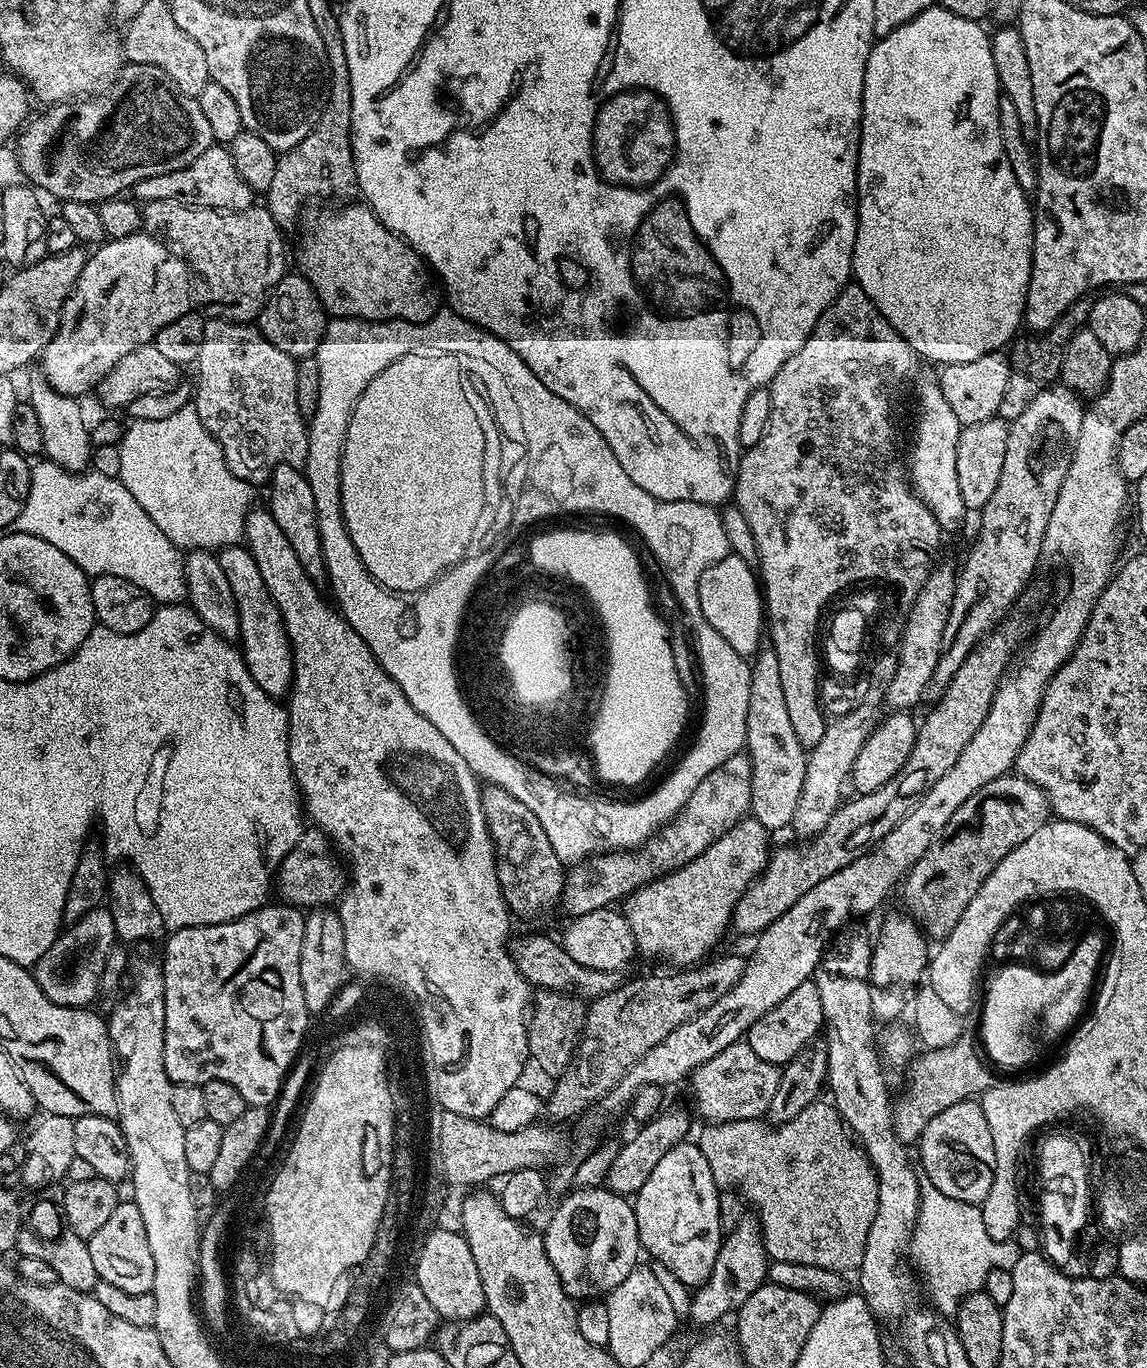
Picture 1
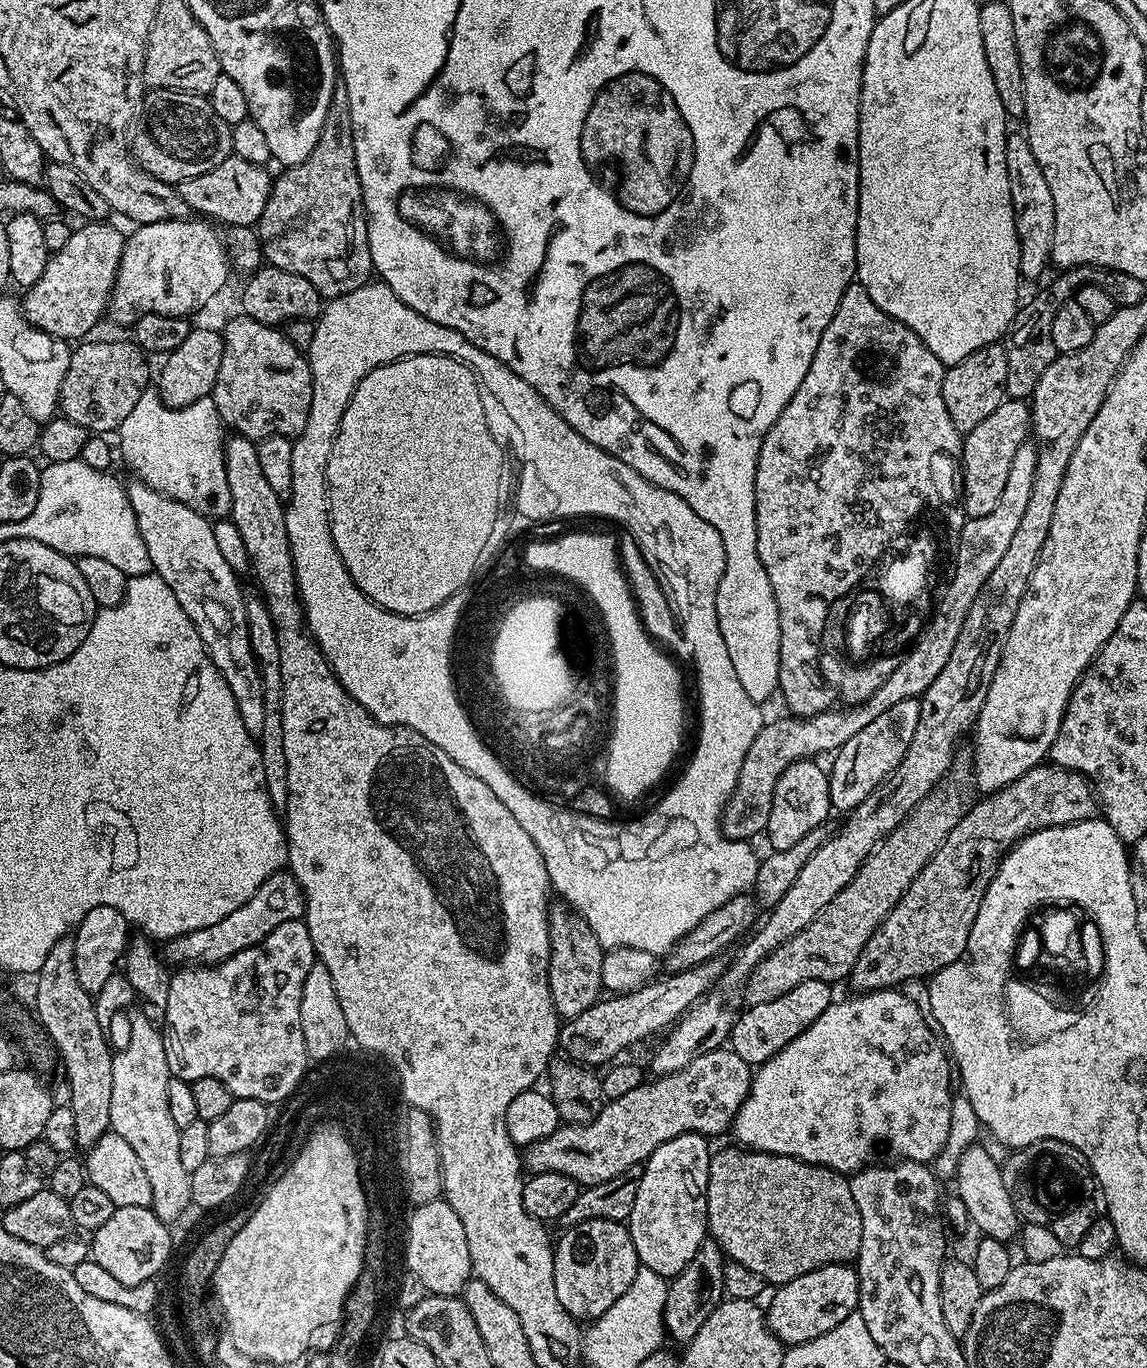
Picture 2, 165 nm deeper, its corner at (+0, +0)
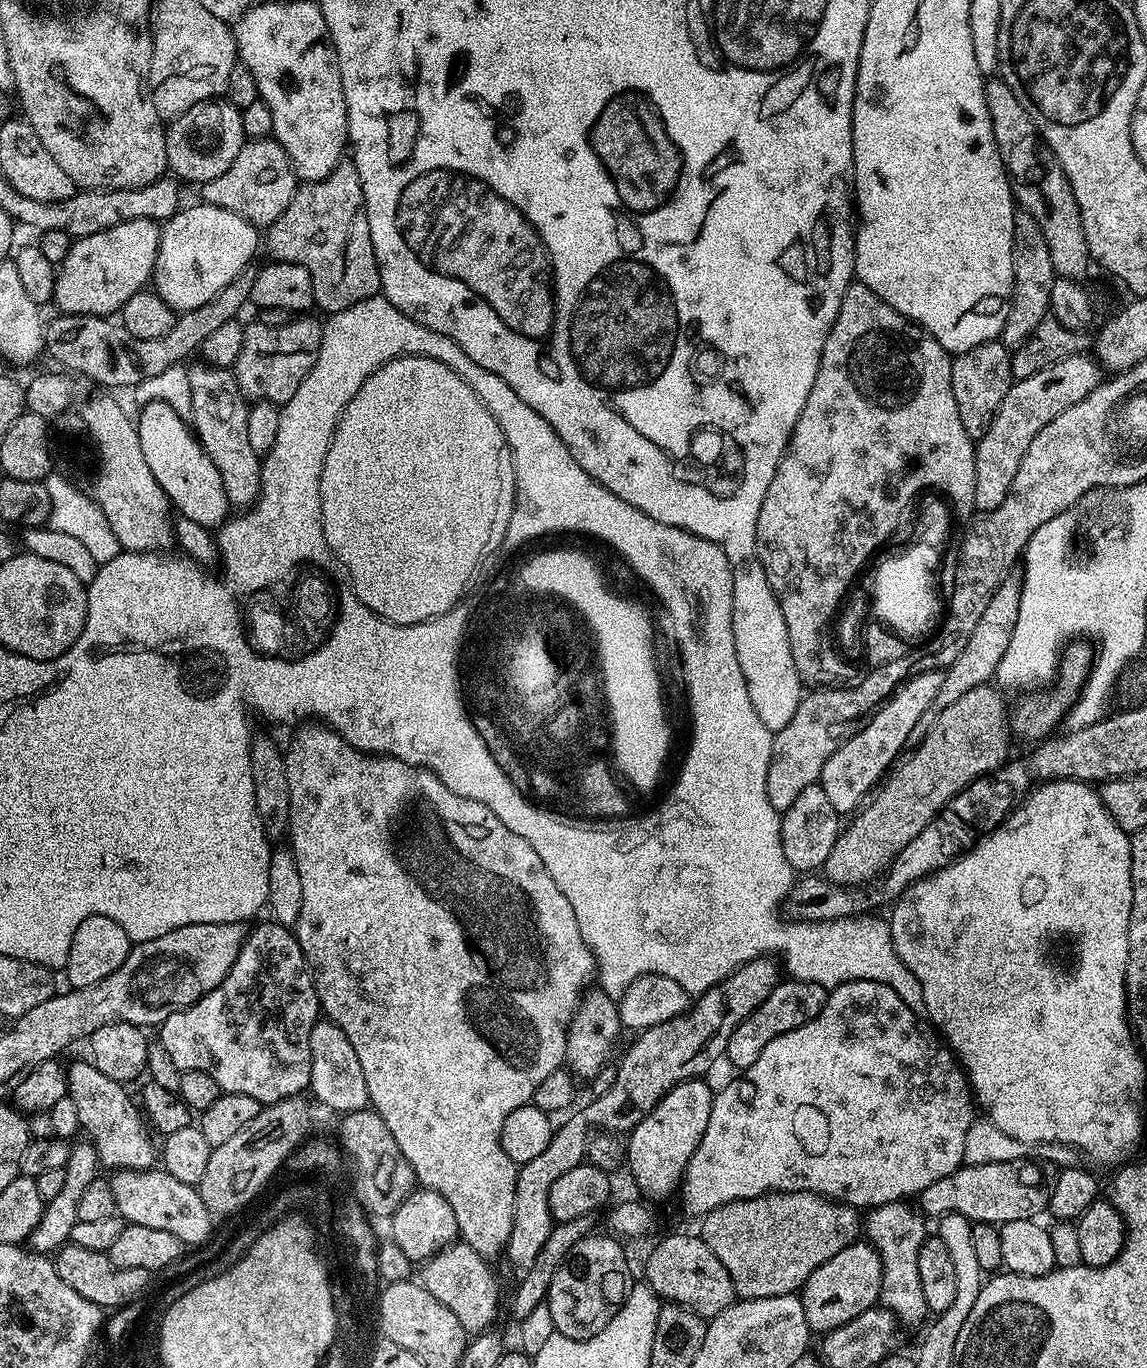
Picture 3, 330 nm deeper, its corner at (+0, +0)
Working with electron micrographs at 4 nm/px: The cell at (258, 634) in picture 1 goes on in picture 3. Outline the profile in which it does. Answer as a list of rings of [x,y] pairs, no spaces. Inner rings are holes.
[[[148,400],[141,408],[136,421],[142,454],[149,463],[150,472],[167,494],[169,503],[183,519],[202,528],[217,529],[230,514],[230,505],[218,468],[210,461],[187,421],[172,406],[161,400]]]

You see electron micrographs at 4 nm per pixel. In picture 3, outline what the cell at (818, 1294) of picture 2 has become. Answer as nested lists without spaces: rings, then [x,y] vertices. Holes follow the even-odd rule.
[[[857,1242],[838,1250],[830,1262],[822,1262],[810,1274],[810,1278],[798,1295],[806,1310],[806,1322],[813,1333],[833,1332],[838,1326],[846,1326],[858,1314],[877,1307],[882,1290],[882,1258],[867,1242]]]

